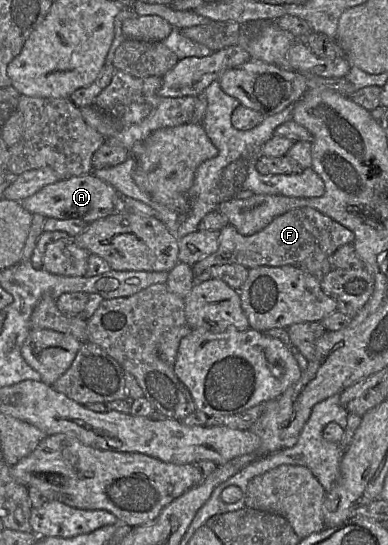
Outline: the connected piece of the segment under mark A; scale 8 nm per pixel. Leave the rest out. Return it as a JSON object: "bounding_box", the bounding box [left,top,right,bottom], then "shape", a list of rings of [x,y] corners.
{"bounding_box":[20,173,118,224],"shape":[[[89,173],[61,179],[54,184],[47,185],[20,203],[32,215],[40,214],[46,218],[58,220],[82,220],[90,224],[115,212],[114,203],[117,194],[118,192],[113,186],[96,177],[93,173]]]}

